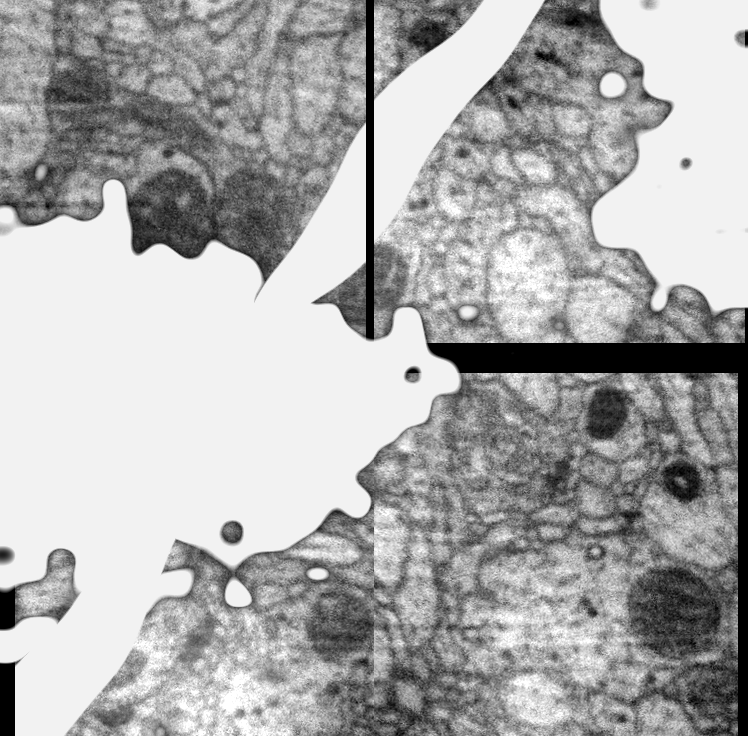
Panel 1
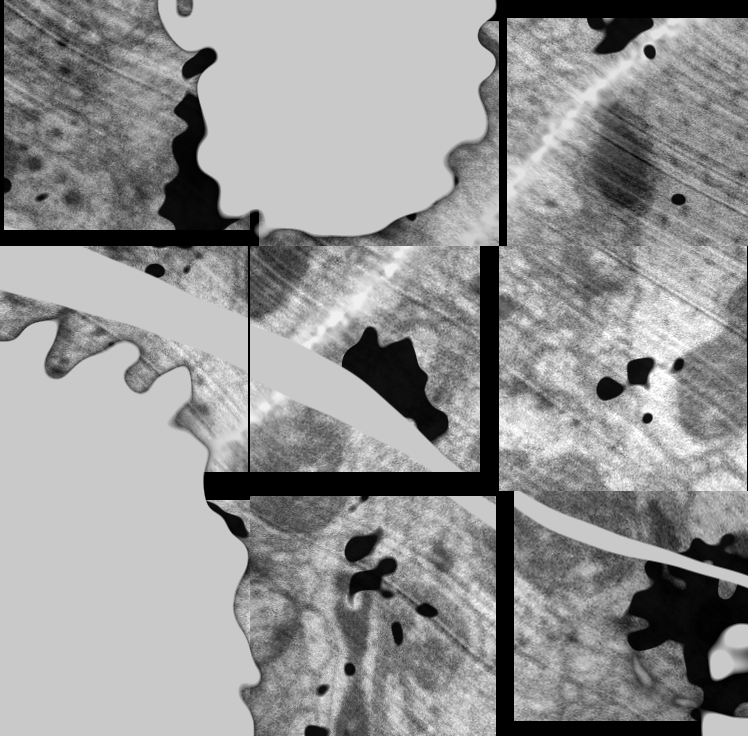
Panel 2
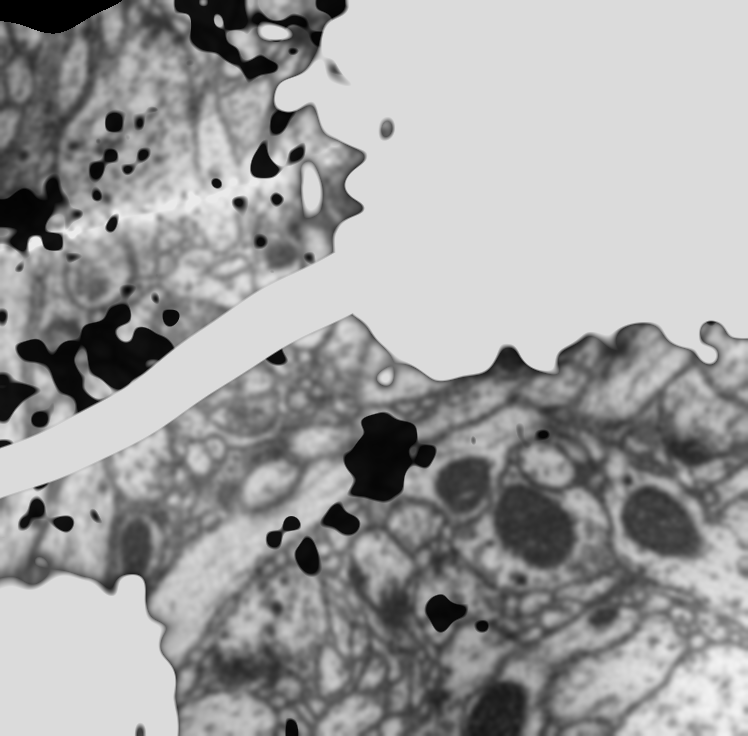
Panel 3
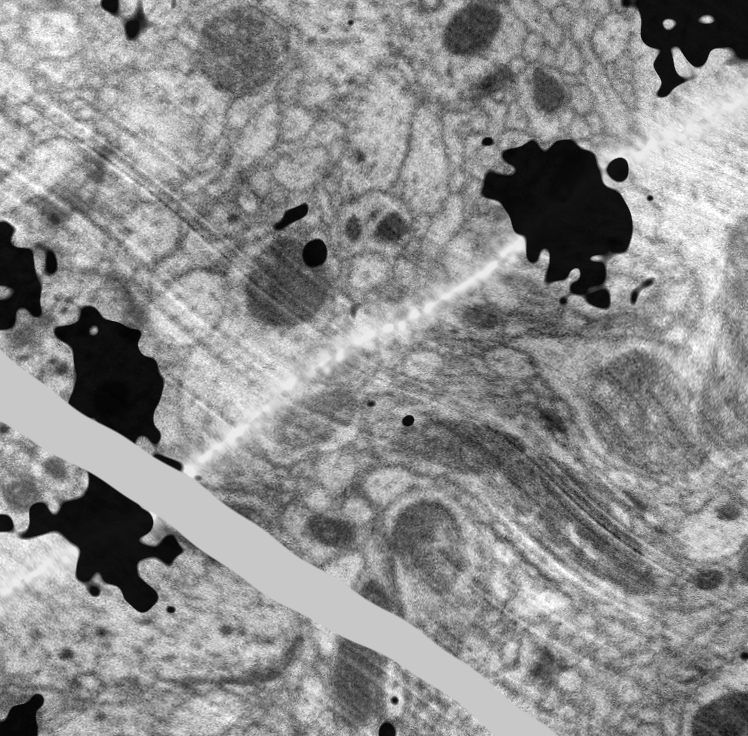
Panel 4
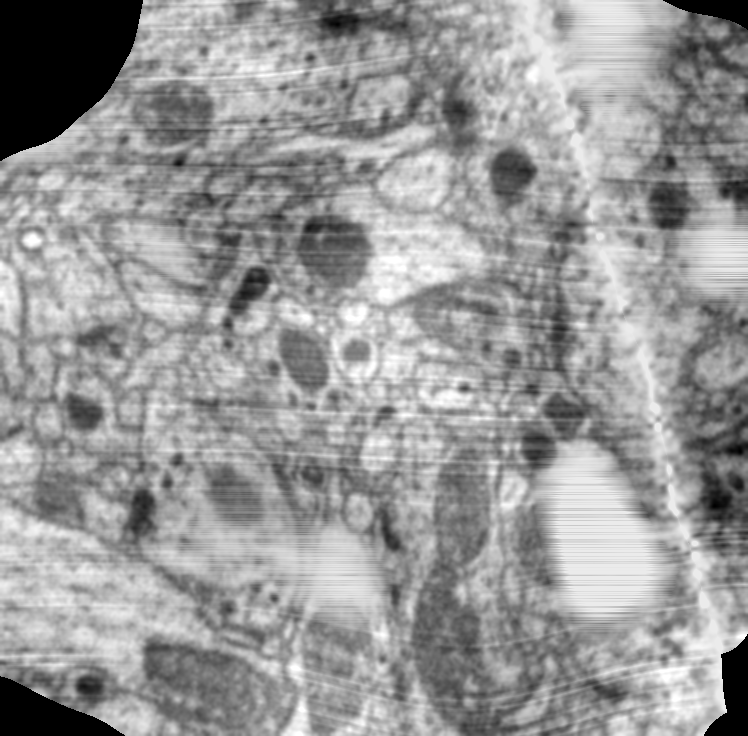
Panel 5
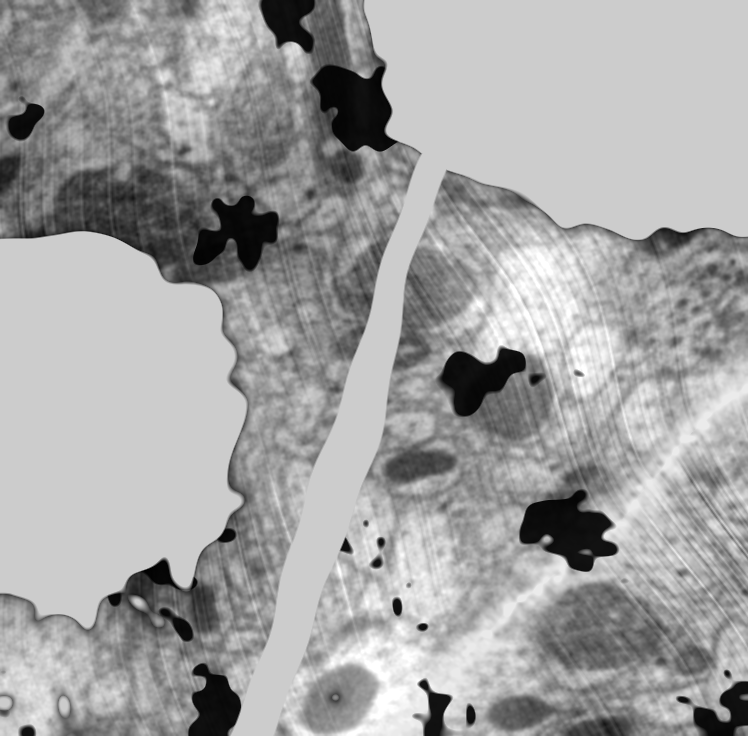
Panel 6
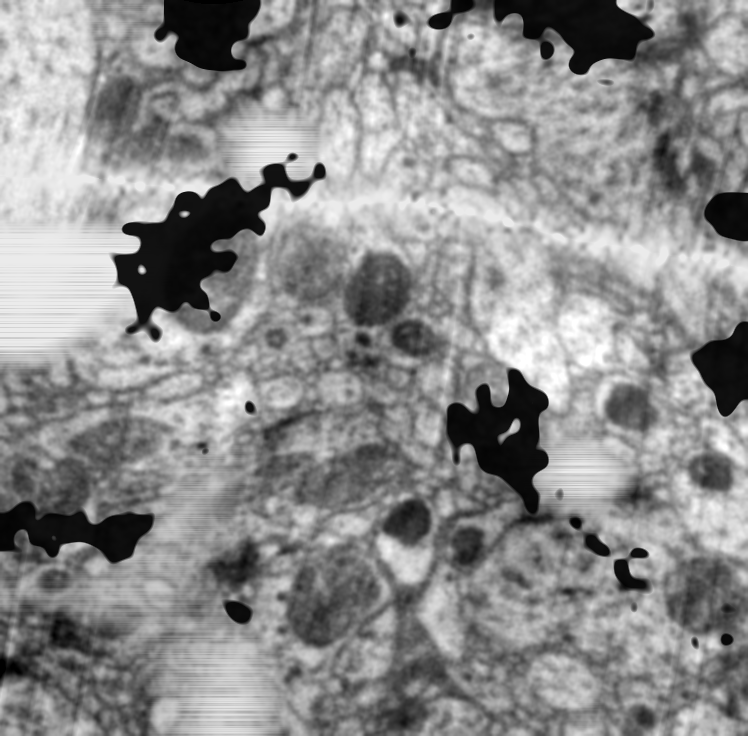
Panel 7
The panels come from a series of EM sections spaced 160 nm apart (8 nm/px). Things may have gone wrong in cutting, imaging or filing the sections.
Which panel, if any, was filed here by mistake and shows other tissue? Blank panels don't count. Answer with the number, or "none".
3

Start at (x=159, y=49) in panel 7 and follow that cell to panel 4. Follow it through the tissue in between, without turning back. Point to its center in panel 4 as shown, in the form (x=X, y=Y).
(x=613, y=35)

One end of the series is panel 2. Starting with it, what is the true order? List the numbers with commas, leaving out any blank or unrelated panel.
2, 6, 4, 5, 7, 1

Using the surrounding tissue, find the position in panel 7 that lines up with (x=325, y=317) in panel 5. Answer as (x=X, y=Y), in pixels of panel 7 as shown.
(x=430, y=299)

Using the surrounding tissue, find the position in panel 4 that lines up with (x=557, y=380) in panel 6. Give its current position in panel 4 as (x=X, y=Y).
(x=232, y=303)

